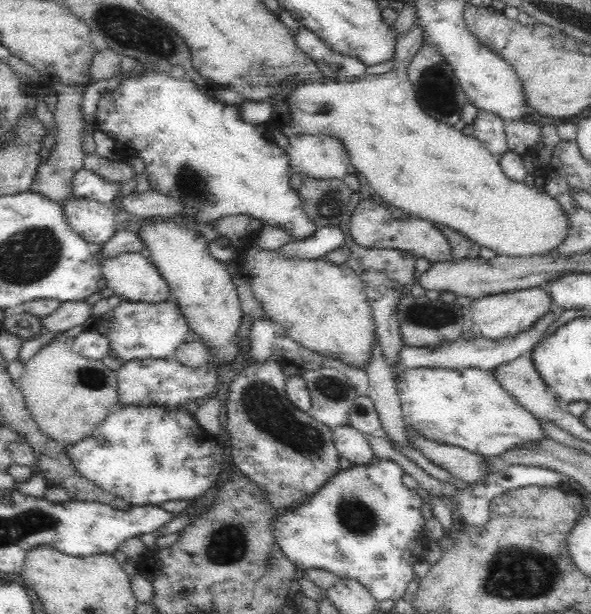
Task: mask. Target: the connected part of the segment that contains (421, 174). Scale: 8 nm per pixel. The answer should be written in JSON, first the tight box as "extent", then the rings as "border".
{"extent":[284,25,568,257],"border":[[[413,25],[408,33],[400,36],[395,43],[395,66],[393,69],[386,73],[381,74],[360,74],[360,76],[347,76],[345,78],[337,77],[336,75],[330,75],[325,73],[320,78],[308,78],[308,80],[298,80],[296,88],[290,89],[288,92],[288,113],[290,117],[284,125],[284,132],[286,137],[300,136],[300,134],[309,134],[309,136],[328,136],[338,140],[348,151],[348,162],[354,166],[356,174],[360,173],[366,177],[367,184],[370,184],[374,188],[375,193],[382,197],[385,203],[393,205],[396,208],[410,214],[412,217],[418,217],[419,219],[430,220],[431,222],[438,222],[460,231],[464,236],[467,236],[472,242],[479,244],[486,254],[498,252],[498,254],[506,254],[506,256],[525,257],[532,255],[546,255],[551,254],[552,250],[556,248],[566,238],[566,232],[568,232],[568,219],[564,215],[564,211],[560,209],[558,201],[550,198],[546,193],[539,192],[536,187],[526,185],[524,181],[514,182],[508,178],[502,172],[499,159],[480,143],[474,136],[466,136],[461,130],[454,129],[452,125],[438,122],[435,118],[432,118],[429,114],[426,114],[422,107],[416,101],[414,97],[414,89],[408,80],[406,75],[406,66],[408,62],[414,58],[414,54],[418,52],[422,47],[422,33],[420,33],[420,27]]]}

